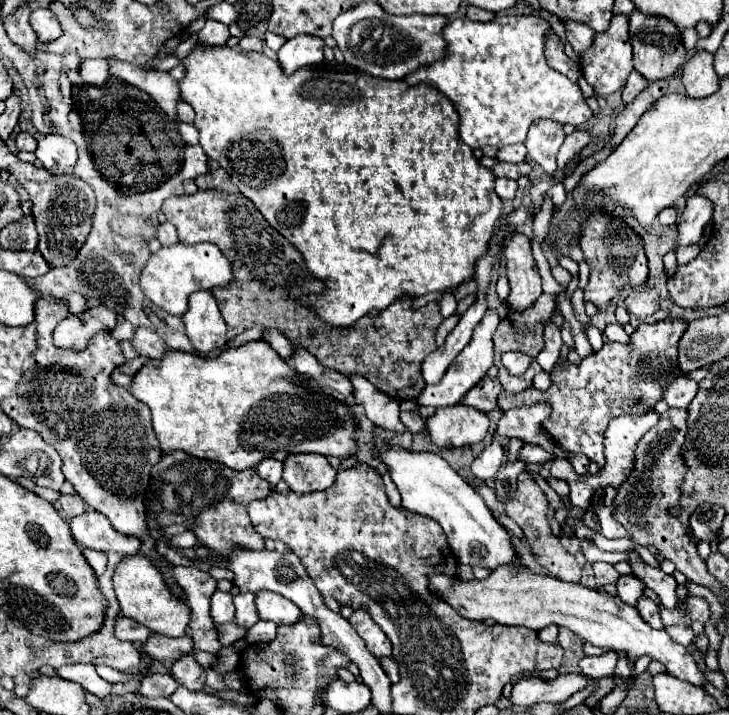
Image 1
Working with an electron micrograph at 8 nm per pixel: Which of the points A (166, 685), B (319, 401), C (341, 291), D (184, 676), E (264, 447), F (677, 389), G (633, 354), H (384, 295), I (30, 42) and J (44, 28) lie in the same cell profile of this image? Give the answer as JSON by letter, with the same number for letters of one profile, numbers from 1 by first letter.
{"A":1,"B":2,"C":3,"D":4,"E":2,"F":5,"G":6,"H":3,"I":7,"J":8}

